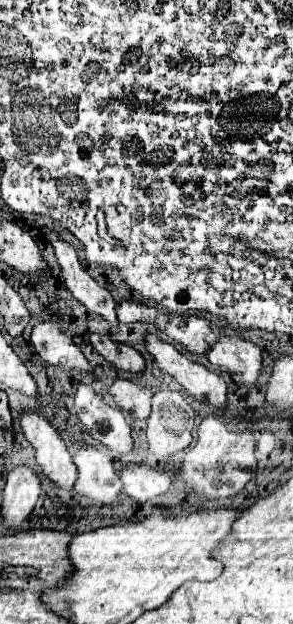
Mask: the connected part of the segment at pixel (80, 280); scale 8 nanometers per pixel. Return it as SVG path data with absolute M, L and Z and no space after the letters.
M55 241L53 243L57 261L63 271L63 279L67 289L73 293L77 301L81 301L91 313L103 317L111 327L117 327L117 315L115 315L115 301L111 293L101 287L81 265L77 251L73 245L65 241Z

